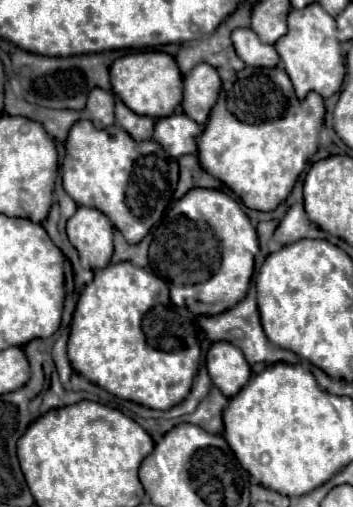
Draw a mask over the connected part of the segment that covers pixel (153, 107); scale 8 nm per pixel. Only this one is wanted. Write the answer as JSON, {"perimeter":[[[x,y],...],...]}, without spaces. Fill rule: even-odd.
{"perimeter":[[[147,50],[147,52],[133,52],[117,58],[111,64],[111,86],[113,92],[133,112],[151,118],[163,118],[163,116],[171,116],[175,106],[181,102],[183,76],[173,56],[159,50]]]}

